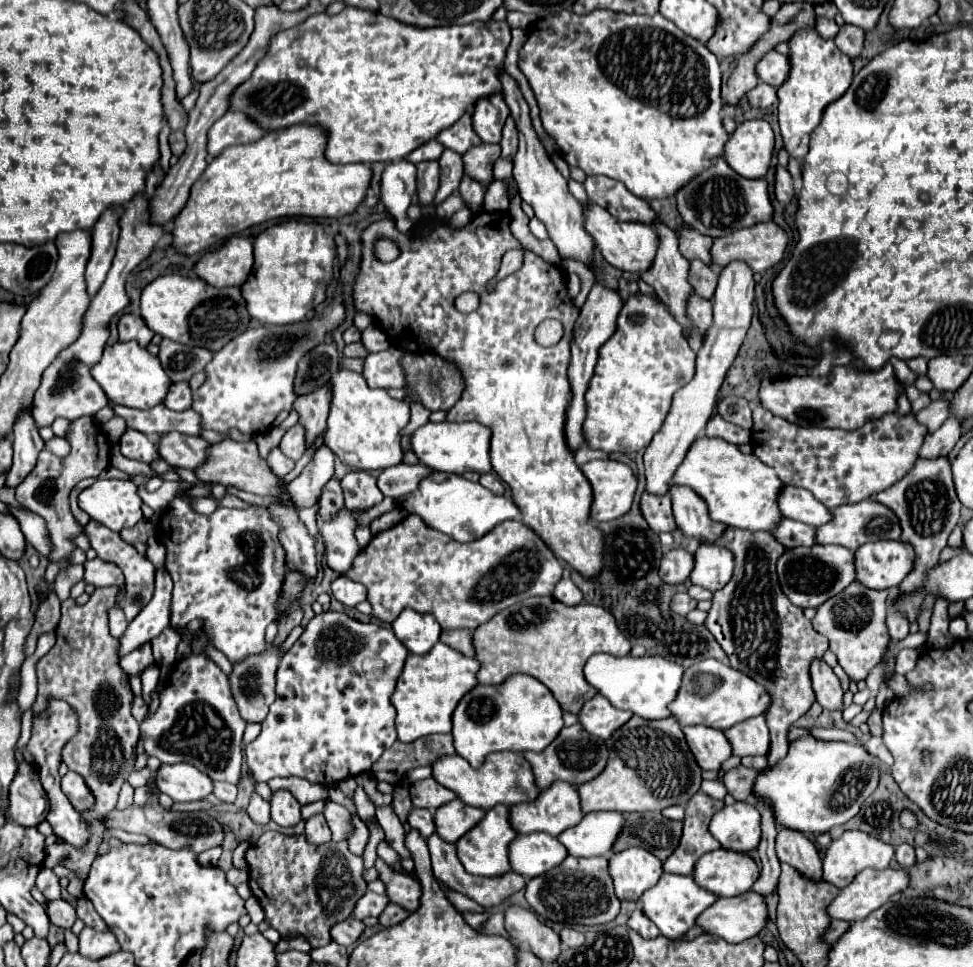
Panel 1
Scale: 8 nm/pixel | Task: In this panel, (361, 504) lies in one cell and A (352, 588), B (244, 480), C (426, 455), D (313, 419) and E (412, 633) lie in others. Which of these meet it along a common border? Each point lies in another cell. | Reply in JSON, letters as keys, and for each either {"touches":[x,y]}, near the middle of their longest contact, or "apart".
{"A":"apart","B":"apart","C":"apart","D":"apart","E":"apart"}

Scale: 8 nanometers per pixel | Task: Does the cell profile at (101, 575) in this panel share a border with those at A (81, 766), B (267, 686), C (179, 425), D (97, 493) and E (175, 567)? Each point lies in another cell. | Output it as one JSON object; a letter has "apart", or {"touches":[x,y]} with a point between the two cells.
{"A":{"touches":[108,585]},"B":"apart","C":"apart","D":"apart","E":"apart"}

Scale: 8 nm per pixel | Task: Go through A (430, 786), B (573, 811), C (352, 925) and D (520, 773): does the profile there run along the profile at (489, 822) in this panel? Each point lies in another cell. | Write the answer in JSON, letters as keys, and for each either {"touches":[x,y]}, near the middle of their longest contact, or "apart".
{"A":"apart","B":{"touches":[510,822]},"C":"apart","D":{"touches":[498,804]}}

